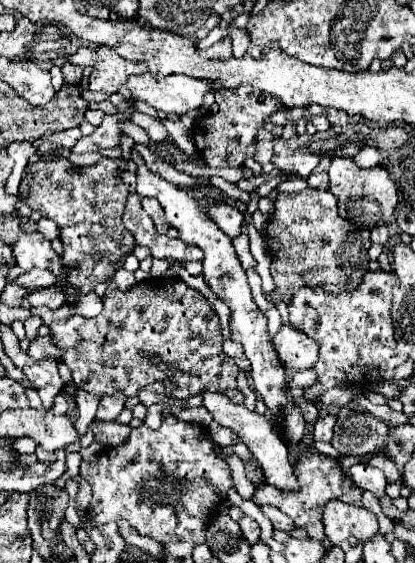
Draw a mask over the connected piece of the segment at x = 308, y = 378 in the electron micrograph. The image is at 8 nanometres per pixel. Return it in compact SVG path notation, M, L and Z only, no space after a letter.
M313 369L296 371L292 373L292 379L289 383L289 387L306 387L311 386L314 382L316 382L316 373Z

